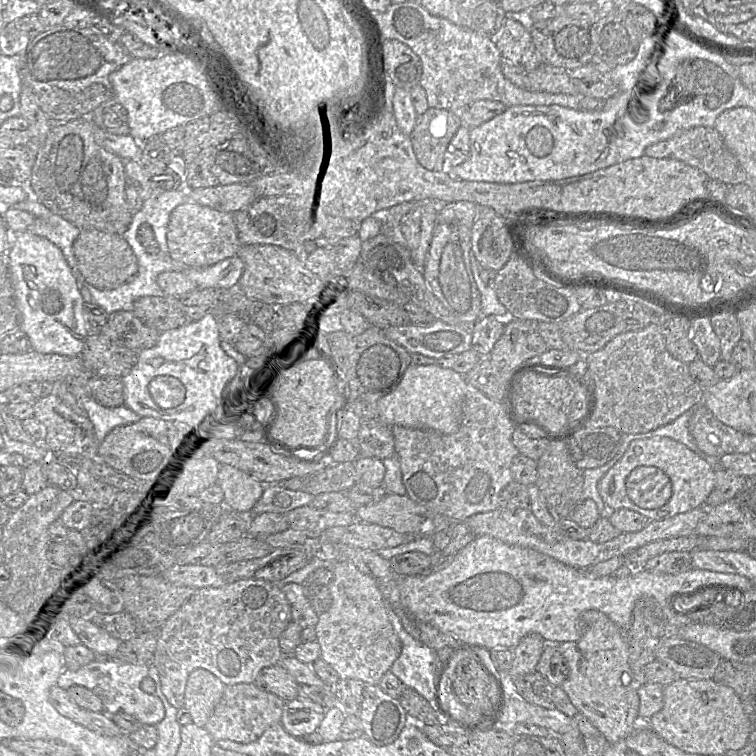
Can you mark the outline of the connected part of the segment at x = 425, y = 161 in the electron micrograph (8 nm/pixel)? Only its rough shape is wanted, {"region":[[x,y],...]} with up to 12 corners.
{"region":[[429,107],[409,135],[418,162],[441,171],[460,112]]}

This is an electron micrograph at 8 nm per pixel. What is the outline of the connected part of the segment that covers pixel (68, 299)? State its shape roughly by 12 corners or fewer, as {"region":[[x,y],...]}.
{"region":[[29,230],[4,255],[31,350],[79,356],[89,335],[62,251]]}

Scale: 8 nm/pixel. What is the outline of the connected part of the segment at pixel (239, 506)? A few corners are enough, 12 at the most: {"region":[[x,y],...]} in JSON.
{"region":[[220,465],[225,508],[251,515],[265,489],[254,477]]}

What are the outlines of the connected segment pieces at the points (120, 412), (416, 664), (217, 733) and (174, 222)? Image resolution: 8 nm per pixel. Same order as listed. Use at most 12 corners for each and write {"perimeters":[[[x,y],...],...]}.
{"perimeters":[[[78,399],[99,444],[115,427],[141,417],[124,406]],[[388,608],[402,650],[390,672],[437,704],[436,650]],[[255,684],[226,688],[205,728],[248,744],[280,724],[286,702]],[[189,200],[172,211],[171,258],[193,268],[237,255],[233,213]]]}

